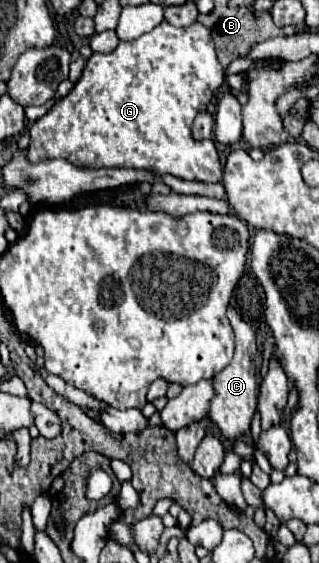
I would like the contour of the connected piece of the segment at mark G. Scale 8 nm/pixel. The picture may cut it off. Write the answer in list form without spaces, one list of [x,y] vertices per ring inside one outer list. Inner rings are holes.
[[[163,20],[151,32],[131,42],[119,42],[111,54],[93,54],[73,90],[57,100],[49,114],[31,128],[27,158],[31,162],[65,158],[81,168],[135,168],[171,174],[181,180],[221,182],[223,168],[213,142],[197,142],[191,136],[193,118],[209,104],[213,92],[223,84],[223,66],[217,60],[209,30],[201,22],[177,28]]]

